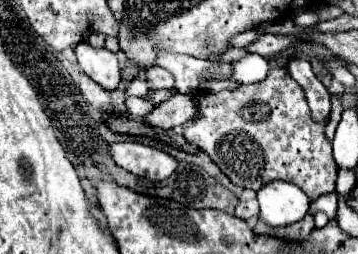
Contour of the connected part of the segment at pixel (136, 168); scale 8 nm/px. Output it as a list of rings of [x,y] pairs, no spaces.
[[[134,141],[112,143],[110,153],[116,165],[136,177],[146,177],[150,181],[162,181],[170,177],[178,167],[178,161],[168,153]]]

